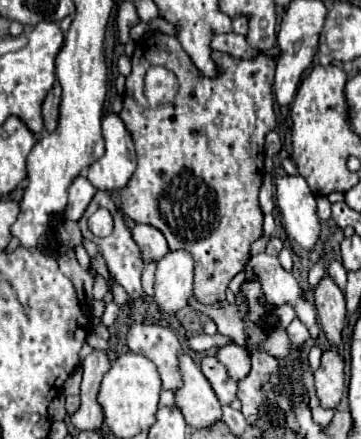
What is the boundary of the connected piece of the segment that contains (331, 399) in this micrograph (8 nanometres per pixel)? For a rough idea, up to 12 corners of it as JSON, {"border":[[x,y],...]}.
{"border":[[323,353],[315,375],[319,405],[335,409],[345,389],[343,359]]}

